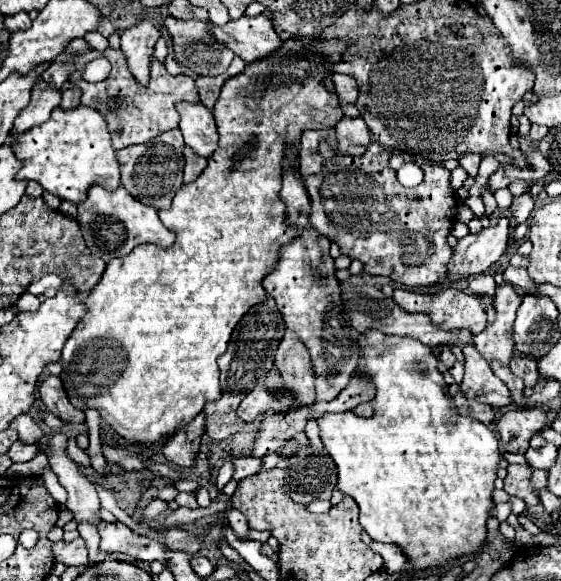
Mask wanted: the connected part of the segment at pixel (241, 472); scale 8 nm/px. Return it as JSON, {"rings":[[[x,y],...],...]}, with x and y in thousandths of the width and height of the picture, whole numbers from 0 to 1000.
{"rings":[[[426,787],[426,790],[419,790],[415,793],[415,800],[419,800],[419,818],[415,818],[415,824],[419,828],[430,828],[430,824],[437,824],[440,818],[455,818],[462,807],[465,807],[465,790],[455,790],[455,787]]]}

